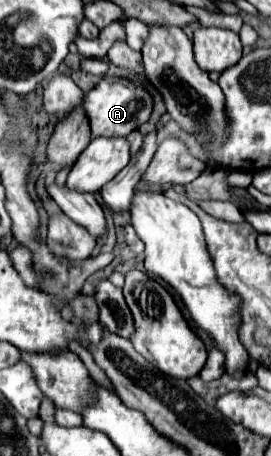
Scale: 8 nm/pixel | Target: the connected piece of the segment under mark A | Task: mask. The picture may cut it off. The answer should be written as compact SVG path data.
M102 78L96 88L84 96L84 112L90 122L92 138L124 138L148 120L152 112L152 96L138 78Z

